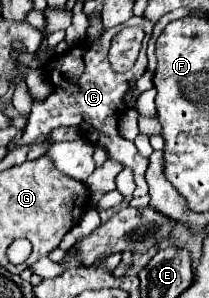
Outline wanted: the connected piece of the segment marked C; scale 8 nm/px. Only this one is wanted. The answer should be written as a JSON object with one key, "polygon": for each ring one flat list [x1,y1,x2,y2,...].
{"polygon":[[132,17,129,24,119,25,116,29,104,31,100,43,94,45,94,47,86,47,86,49,84,47,72,47,64,55,54,55,50,59,46,69,50,71,54,93,44,103,32,105,32,113,28,115,28,123,26,123,22,141,28,145,38,135,46,135,60,125,78,127,86,141,90,141,92,145,100,145,112,159,120,161,124,167,130,167,134,171,136,189,134,189,132,195,142,197,142,195,148,195,148,185,146,185,146,179,144,179,144,173,148,169,148,159,138,153,138,149,134,147,132,141,126,141,118,135,118,119,126,111,124,95,140,79,140,73,146,71,146,63,134,63,134,67,130,71,116,73,116,71,112,71,112,67,108,63,108,49,110,49,112,37,123,27,138,26,144,29,144,33,152,33,154,23,150,23,144,17]]}

